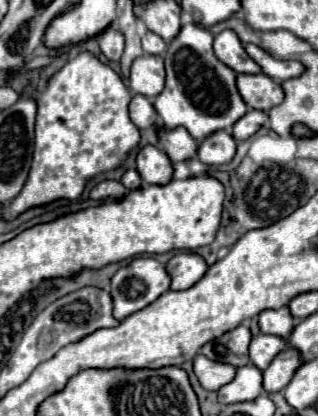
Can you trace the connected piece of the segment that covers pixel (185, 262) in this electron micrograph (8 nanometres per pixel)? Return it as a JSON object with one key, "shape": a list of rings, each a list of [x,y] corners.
{"shape":[[[177,253],[175,257],[169,259],[167,271],[173,279],[171,289],[173,291],[183,291],[183,289],[193,287],[205,275],[207,263],[197,253]]]}

